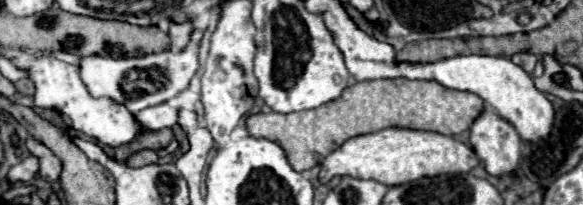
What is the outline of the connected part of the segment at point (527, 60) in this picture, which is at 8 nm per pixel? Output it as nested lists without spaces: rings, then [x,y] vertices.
[[[524,52],[524,54],[514,54],[512,62],[516,62],[518,66],[522,66],[526,72],[532,72],[534,66],[536,66],[536,62],[538,62],[538,58],[534,54],[530,54],[530,52]]]

